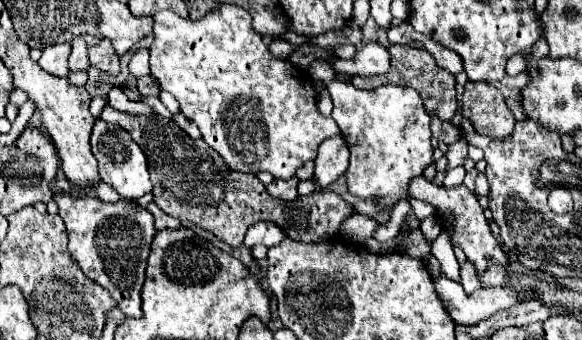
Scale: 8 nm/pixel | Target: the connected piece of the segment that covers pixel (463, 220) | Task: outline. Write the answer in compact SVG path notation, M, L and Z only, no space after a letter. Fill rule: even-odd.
M422 175L412 180L410 194L416 200L422 200L422 202L432 204L436 208L436 216L444 224L448 220L452 220L452 236L450 236L450 242L452 242L454 248L462 248L464 250L464 254L468 256L468 260L474 264L474 268L478 272L478 278L492 264L500 264L500 266L508 266L510 264L506 252L498 246L498 242L496 242L496 238L494 238L494 234L492 234L486 218L484 218L484 212L482 212L478 200L476 200L476 194L470 192L464 184L446 188L446 186L437 186L433 182L426 180Z

